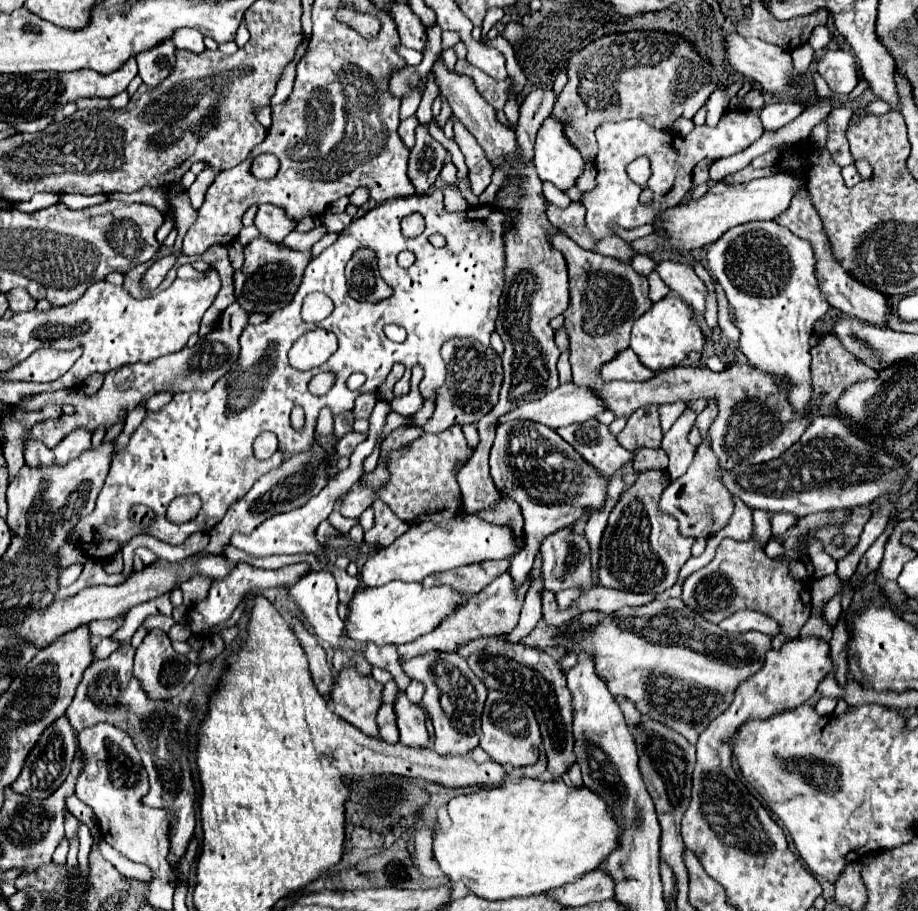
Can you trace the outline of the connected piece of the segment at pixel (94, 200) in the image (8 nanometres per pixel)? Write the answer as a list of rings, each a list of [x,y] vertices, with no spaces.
[[[63,194],[63,196],[59,196],[59,202],[65,204],[67,208],[71,208],[71,210],[81,210],[81,208],[87,208],[87,206],[95,206],[95,204],[101,204],[105,200],[107,200],[105,194],[93,194],[93,196]]]

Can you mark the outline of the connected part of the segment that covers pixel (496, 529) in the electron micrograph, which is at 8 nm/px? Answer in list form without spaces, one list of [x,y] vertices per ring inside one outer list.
[[[457,516],[443,520],[443,524],[411,524],[391,546],[369,556],[361,568],[361,580],[371,588],[383,586],[391,580],[421,582],[429,574],[459,568],[463,564],[511,558],[517,550],[515,536],[509,528],[489,524],[477,516]]]

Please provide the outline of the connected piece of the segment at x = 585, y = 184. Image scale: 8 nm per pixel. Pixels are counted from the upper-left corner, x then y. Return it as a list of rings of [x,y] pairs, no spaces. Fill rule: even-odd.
[[[587,162],[583,170],[584,173],[577,179],[577,187],[583,191],[591,190],[595,187],[596,168],[592,162]]]

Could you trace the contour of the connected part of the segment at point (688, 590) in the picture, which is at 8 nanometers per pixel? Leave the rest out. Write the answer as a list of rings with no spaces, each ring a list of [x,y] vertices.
[[[752,510],[752,514],[753,537],[745,542],[725,538],[717,546],[715,558],[705,568],[685,578],[681,598],[693,612],[713,624],[719,624],[739,610],[755,610],[771,616],[781,626],[783,636],[797,638],[811,614],[809,590],[803,582],[789,578],[785,564],[765,556],[764,547],[772,536],[771,514],[764,510]]]

